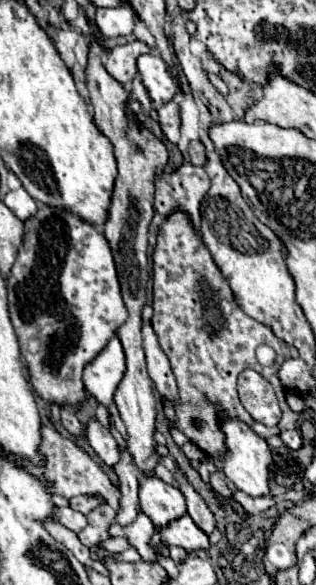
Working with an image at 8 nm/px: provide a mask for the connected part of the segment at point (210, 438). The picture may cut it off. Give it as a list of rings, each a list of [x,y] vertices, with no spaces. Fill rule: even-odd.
[[[176,211],[170,217],[166,217],[158,229],[152,281],[152,327],[158,335],[162,351],[170,359],[170,367],[174,369],[180,391],[180,407],[176,407],[176,427],[206,455],[224,449],[224,435],[218,431],[218,415],[246,421],[252,427],[252,431],[264,439],[278,435],[282,429],[296,429],[300,423],[300,413],[294,413],[286,405],[286,391],[278,379],[278,367],[286,359],[298,357],[298,351],[292,345],[278,339],[266,325],[248,317],[236,305],[234,295],[226,279],[218,271],[210,251],[206,249],[204,241],[194,231],[192,223],[182,211]],[[262,343],[270,345],[278,355],[276,363],[270,367],[262,367],[256,361],[254,351]],[[244,369],[254,369],[260,375],[268,377],[280,401],[284,425],[260,425],[242,407],[236,393],[236,379]],[[196,421],[200,421],[200,425],[196,425]]]

